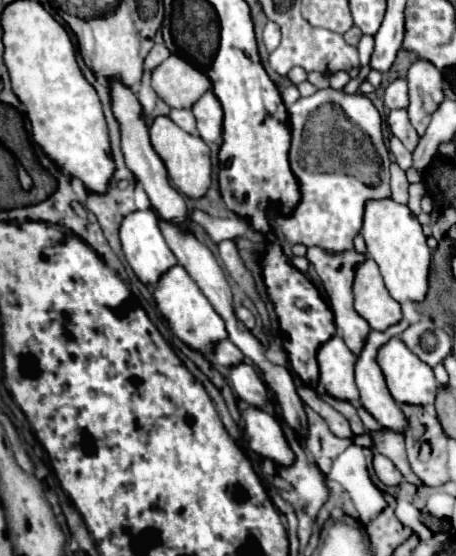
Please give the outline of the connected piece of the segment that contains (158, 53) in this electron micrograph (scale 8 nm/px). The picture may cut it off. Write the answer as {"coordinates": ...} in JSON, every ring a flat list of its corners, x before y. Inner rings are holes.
{"coordinates":[[155,44,153,48,151,48,151,52,147,54,147,58,145,58,145,70,153,70,153,68,157,68,165,58,169,58,169,48,165,46,165,44]]}

